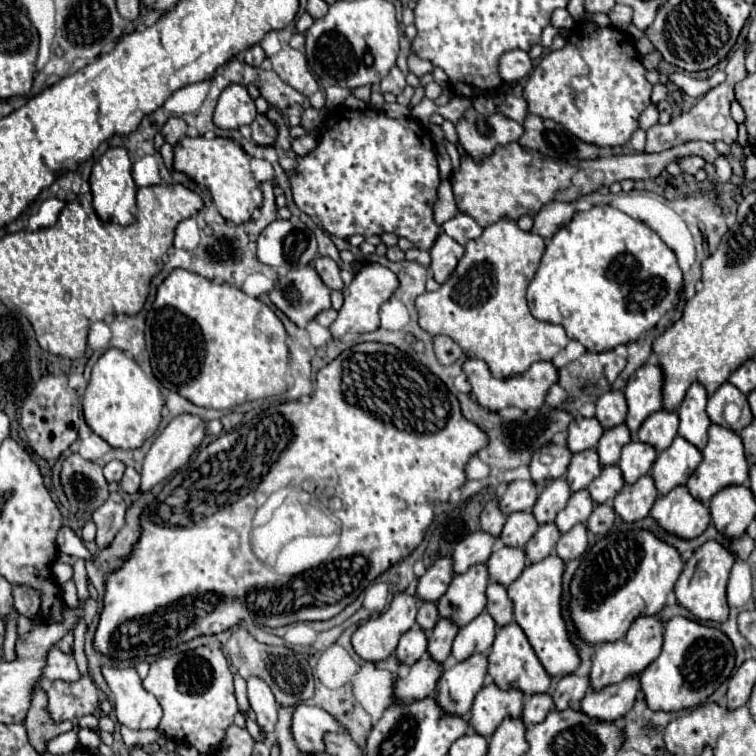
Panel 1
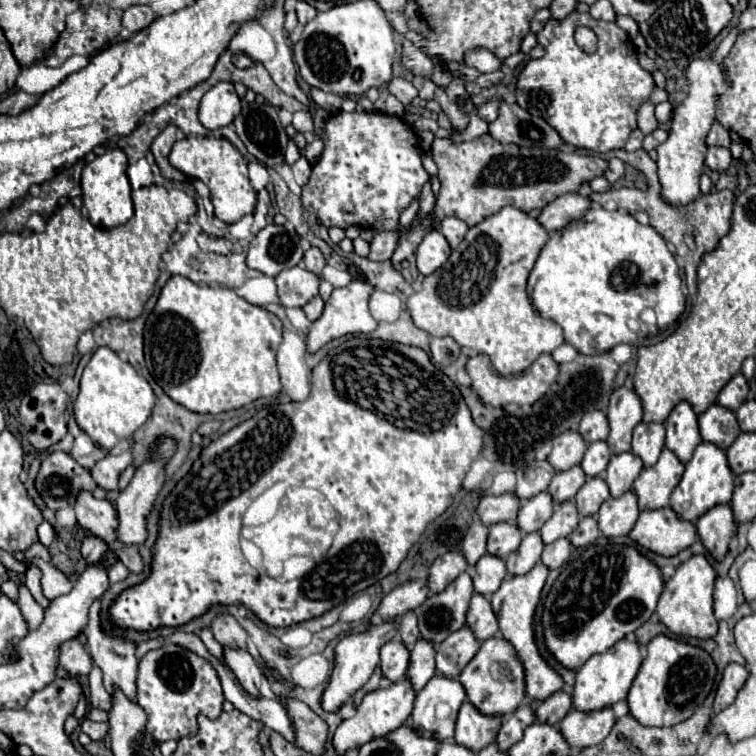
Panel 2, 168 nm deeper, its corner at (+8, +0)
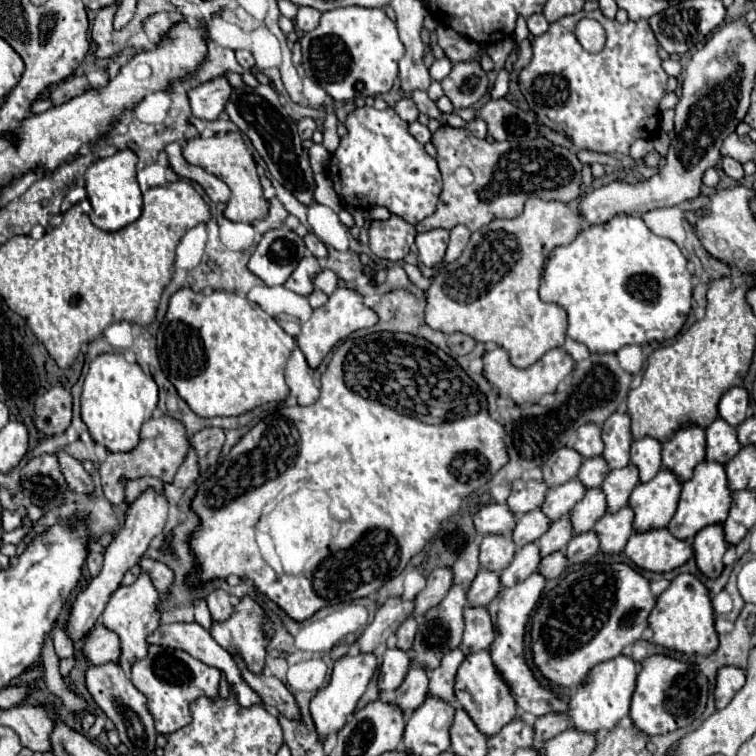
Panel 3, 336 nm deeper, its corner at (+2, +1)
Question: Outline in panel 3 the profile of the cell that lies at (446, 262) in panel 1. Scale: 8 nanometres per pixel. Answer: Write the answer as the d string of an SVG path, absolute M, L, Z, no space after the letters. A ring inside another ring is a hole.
M434 229L434 231L420 233L416 237L420 263L424 263L426 267L438 267L444 261L446 245L448 245L448 231L446 229Z

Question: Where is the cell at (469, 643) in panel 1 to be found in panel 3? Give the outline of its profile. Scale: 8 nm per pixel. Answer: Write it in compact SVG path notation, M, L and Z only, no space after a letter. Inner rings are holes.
M460 647L452 649L450 653L446 653L446 657L442 657L440 665L428 675L430 677L430 693L456 705L456 697L454 697L454 677L458 671L458 665L464 661L464 653Z

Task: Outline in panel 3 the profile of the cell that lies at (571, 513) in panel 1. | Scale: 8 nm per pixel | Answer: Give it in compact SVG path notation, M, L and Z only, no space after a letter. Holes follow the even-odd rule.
M570 515L560 517L558 521L554 521L550 525L550 529L540 537L540 547L542 547L542 555L554 553L558 549L564 549L568 545L568 541L574 535L574 527L570 525Z

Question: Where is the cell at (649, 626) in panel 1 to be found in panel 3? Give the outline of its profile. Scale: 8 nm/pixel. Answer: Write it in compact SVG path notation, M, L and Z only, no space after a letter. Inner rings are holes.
M618 655L610 661L604 661L602 665L596 665L572 695L568 709L572 727L584 733L610 731L622 717L628 715L630 699L636 687L636 677L638 677L638 667L630 655Z

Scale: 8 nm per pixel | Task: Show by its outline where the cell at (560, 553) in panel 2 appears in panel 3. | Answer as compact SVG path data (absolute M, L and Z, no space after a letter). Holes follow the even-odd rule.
M560 549L560 551L554 551L550 555L546 555L538 567L538 571L546 577L546 579L552 579L552 577L558 577L564 567L566 567L566 553Z

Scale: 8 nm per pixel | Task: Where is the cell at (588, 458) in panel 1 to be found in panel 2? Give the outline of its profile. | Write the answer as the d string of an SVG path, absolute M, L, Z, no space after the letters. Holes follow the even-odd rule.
M574 466L568 472L554 474L554 478L548 486L548 494L552 496L552 500L556 504L562 504L562 502L568 502L570 498L574 498L584 482L586 482L586 474L580 470L580 466Z

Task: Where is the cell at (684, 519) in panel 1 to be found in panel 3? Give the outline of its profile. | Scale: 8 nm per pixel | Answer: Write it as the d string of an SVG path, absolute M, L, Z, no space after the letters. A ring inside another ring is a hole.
M666 527L650 531L634 531L626 543L624 553L632 559L634 565L648 571L670 571L684 565L694 549L690 541L674 537Z

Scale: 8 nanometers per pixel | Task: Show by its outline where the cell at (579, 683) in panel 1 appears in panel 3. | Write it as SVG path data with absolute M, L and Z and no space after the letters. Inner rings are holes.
M548 713L548 715L542 715L534 723L534 741L536 743L544 743L550 737L556 737L558 733L562 733L568 725L570 725L568 713Z

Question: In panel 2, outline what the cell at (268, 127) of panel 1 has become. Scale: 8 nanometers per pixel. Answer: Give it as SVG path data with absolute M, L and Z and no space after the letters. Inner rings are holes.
M242 100L242 110L232 124L240 140L246 144L248 152L266 168L274 170L284 162L290 138L274 106L268 102L258 104Z

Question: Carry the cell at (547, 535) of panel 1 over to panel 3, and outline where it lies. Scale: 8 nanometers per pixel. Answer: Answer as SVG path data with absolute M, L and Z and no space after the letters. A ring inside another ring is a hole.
M534 541L530 545L524 545L522 549L516 551L512 563L500 573L500 581L504 587L512 587L524 579L528 579L540 565L542 555L540 555L540 545Z

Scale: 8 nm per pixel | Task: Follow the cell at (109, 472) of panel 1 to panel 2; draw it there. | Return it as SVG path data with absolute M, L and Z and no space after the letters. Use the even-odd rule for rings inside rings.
M126 448L120 454L108 454L108 456L104 456L102 460L96 462L96 466L90 472L92 472L94 482L102 490L110 492L110 490L116 490L118 488L118 476L130 464L132 464L132 450Z

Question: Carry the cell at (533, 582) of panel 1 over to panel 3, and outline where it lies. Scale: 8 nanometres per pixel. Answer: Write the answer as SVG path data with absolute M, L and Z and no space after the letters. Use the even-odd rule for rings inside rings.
M532 573L526 581L510 587L510 589L502 589L498 593L498 597L490 603L488 611L492 615L492 621L496 625L496 639L490 647L490 655L492 655L492 661L494 665L500 669L500 673L504 675L502 679L512 687L512 695L514 695L514 701L518 707L522 707L524 711L528 713L534 713L536 717L538 715L546 715L546 713L554 713L554 711L566 711L568 705L566 701L556 695L554 691L550 691L548 687L544 687L534 671L528 667L526 659L524 659L524 635L526 635L526 623L530 619L530 613L532 609L536 607L540 595L542 595L542 589L546 585L546 577L542 577L542 573Z

